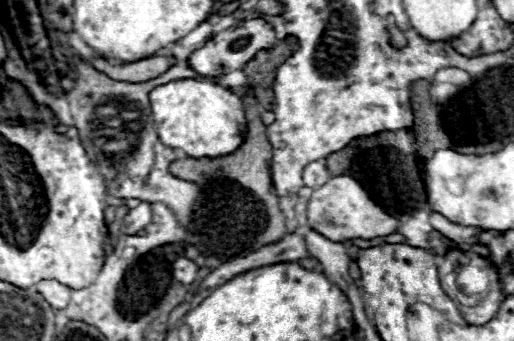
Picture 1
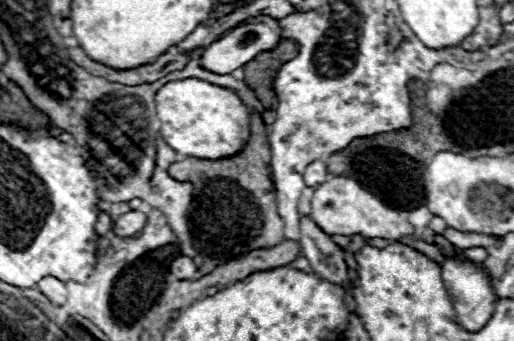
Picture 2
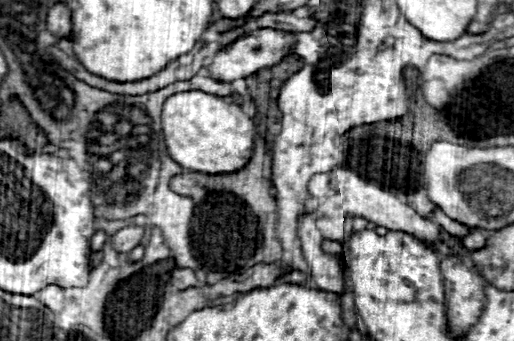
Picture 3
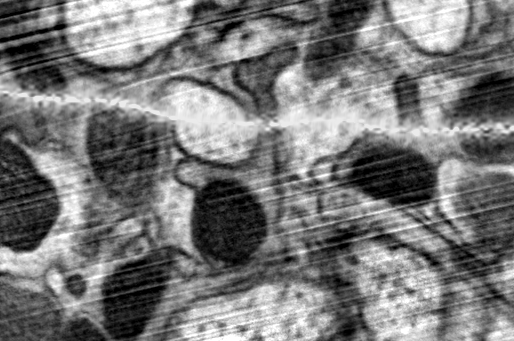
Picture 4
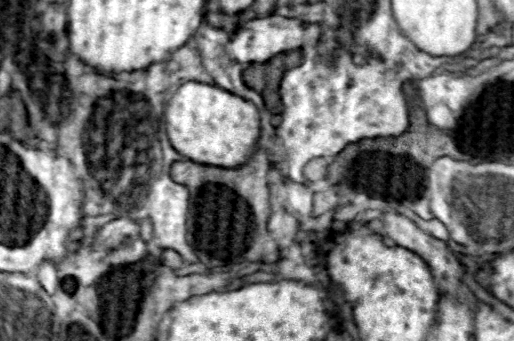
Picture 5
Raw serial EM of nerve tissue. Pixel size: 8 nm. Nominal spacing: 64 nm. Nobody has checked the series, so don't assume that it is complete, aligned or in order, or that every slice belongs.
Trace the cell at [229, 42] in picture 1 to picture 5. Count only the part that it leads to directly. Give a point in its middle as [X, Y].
[275, 35]

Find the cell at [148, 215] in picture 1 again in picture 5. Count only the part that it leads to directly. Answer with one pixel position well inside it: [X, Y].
[117, 234]

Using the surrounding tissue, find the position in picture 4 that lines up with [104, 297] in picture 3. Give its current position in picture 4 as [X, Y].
[109, 286]

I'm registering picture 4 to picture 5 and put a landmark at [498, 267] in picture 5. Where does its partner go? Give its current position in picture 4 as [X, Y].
[505, 268]

